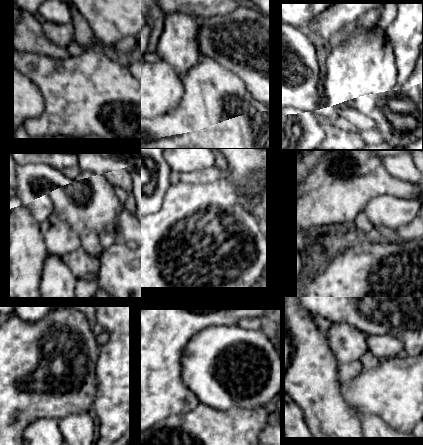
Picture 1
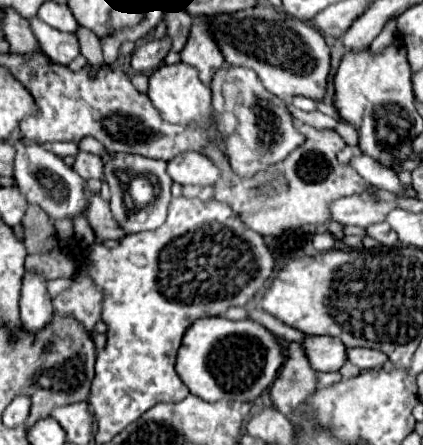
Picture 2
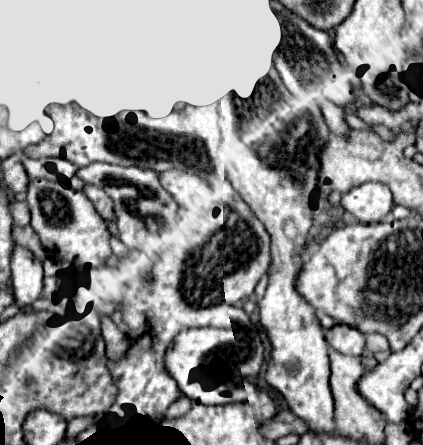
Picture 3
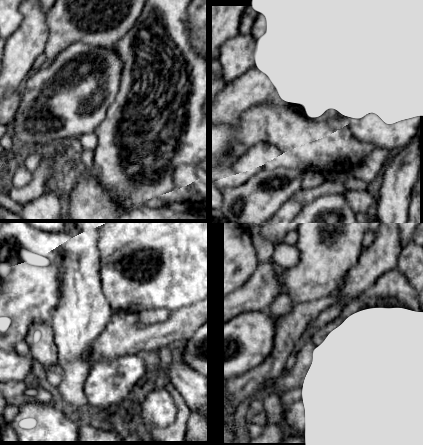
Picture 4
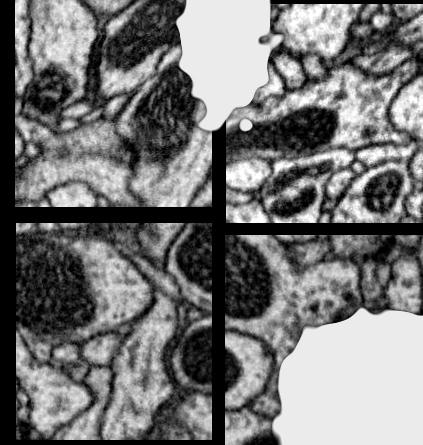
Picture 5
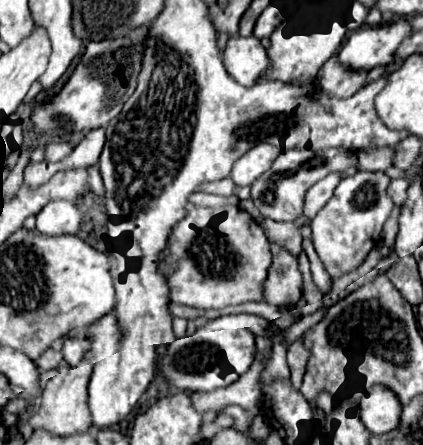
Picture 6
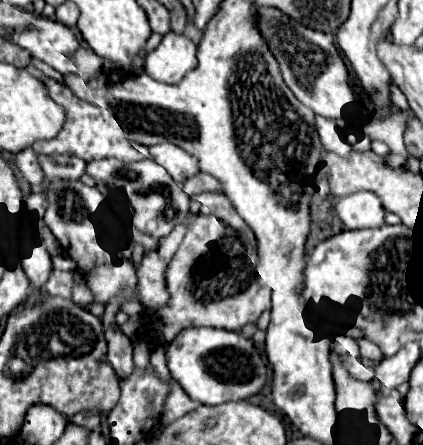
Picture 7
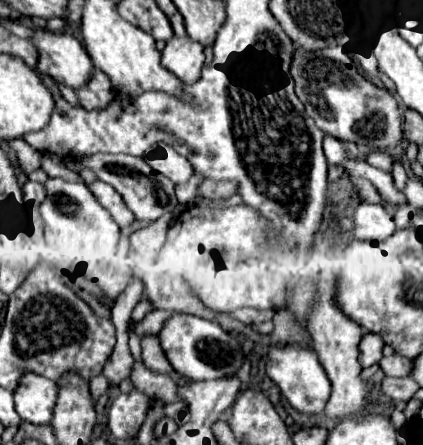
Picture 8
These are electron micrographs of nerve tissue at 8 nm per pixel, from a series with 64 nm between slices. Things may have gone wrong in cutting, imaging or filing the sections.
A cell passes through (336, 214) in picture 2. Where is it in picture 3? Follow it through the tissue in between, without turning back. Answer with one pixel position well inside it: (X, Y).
(370, 203)

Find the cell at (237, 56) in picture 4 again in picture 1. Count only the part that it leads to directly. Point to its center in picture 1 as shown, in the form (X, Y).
(151, 90)

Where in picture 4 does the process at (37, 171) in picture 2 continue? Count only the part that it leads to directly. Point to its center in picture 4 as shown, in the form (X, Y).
(330, 236)

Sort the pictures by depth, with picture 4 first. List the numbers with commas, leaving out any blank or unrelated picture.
4, 8, 6, 7, 3, 5, 1, 2

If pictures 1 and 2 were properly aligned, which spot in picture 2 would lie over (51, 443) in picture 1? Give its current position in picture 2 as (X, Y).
(50, 438)

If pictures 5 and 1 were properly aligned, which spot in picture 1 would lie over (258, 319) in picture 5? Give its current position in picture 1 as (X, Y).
(188, 315)

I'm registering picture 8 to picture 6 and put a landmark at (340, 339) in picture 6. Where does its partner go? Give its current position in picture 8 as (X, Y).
(78, 335)

